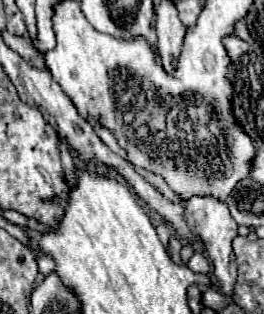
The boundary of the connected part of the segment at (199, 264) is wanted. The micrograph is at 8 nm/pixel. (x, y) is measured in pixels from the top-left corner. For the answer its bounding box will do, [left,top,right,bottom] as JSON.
[188,252,208,274]

